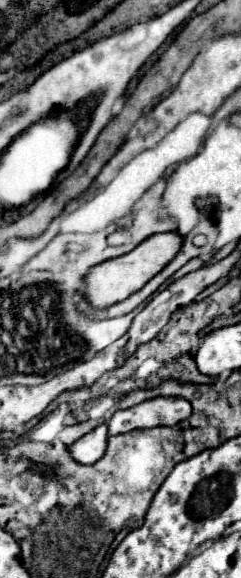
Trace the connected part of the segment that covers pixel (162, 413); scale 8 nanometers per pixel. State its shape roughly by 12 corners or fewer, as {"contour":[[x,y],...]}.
{"contour":[[154,397],[120,409],[110,435],[176,425],[192,415],[184,397]]}

